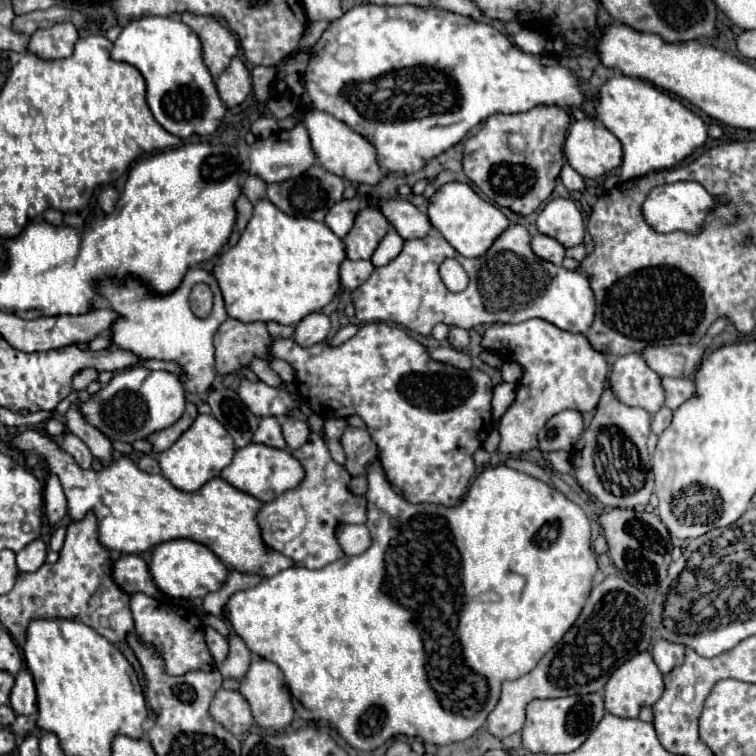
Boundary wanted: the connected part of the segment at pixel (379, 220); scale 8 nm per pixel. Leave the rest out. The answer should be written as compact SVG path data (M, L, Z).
M364 208L358 212L352 230L346 234L344 244L346 244L346 256L350 260L368 260L380 240L388 232L388 220L382 216L378 208Z

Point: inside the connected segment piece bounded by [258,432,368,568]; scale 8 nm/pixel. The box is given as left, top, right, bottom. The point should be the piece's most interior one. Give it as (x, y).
(301, 524)

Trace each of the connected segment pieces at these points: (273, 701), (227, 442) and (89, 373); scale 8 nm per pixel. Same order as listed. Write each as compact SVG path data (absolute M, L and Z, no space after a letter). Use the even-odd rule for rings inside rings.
M254 658L254 662L250 664L250 670L246 672L246 676L240 682L240 694L248 700L248 704L252 708L254 722L262 730L266 730L270 734L280 734L292 724L294 708L292 708L290 692L288 692L286 684L284 684L284 674L276 664L266 662L262 658Z
M200 414L194 424L164 452L156 456L162 474L178 486L178 490L184 492L194 492L200 490L210 478L220 476L220 472L232 462L234 456L234 440L230 434L226 434L226 428L214 418L214 416L204 416Z
M86 368L86 370L80 370L78 374L74 374L74 378L72 378L72 388L74 390L84 390L90 382L94 382L98 378L98 372L96 370L90 370L90 368Z

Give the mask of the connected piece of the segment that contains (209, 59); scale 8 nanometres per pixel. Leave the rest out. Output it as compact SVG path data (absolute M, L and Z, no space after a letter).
M184 12L182 22L188 24L198 34L202 42L204 64L210 70L212 78L218 78L218 74L226 70L226 66L238 52L238 42L234 34L212 16L196 16L196 14Z

